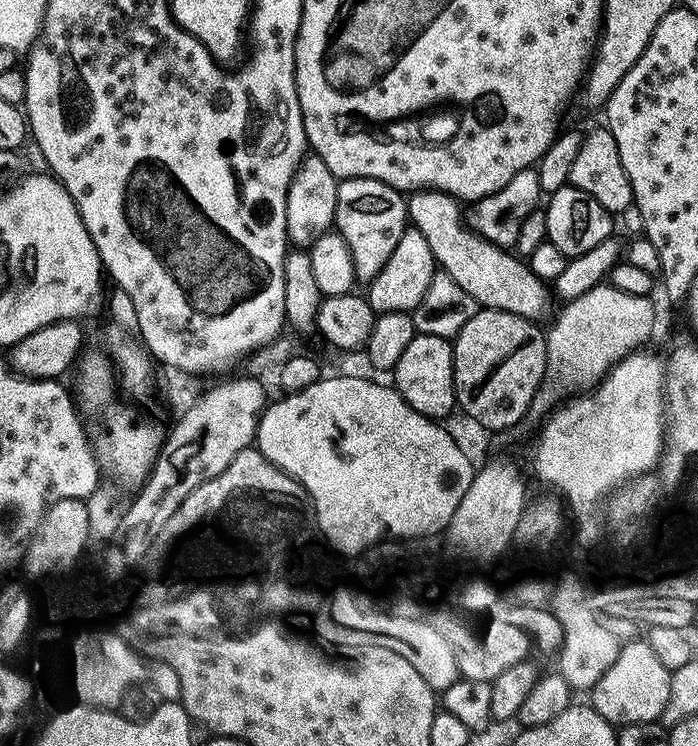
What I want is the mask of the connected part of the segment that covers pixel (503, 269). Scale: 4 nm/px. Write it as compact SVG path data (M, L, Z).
M417 190L407 197L407 201L411 227L430 242L430 250L442 271L476 300L480 308L506 310L527 320L541 319L540 315L548 308L549 285L539 280L519 255L473 232L466 223L465 213L464 216L460 213L461 201L435 190Z

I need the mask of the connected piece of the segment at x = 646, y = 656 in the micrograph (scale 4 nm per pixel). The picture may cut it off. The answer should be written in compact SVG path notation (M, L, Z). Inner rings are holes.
M629 639L614 666L590 689L591 707L613 726L659 721L670 698L672 672L662 664L647 639Z

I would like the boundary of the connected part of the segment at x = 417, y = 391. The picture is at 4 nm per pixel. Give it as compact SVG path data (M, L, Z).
M418 334L406 346L402 358L390 369L391 383L396 392L406 398L418 414L427 416L429 420L443 421L457 411L456 387L454 386L454 354L452 340L446 337L435 337L434 334Z

